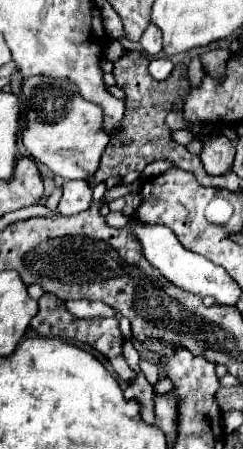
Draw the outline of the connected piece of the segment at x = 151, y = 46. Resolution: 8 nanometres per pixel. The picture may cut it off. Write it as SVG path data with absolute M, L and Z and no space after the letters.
M149 25L147 27L147 31L143 33L143 37L141 37L141 47L145 49L145 53L147 55L151 55L151 57L155 57L155 55L159 55L161 53L161 29L157 29L157 25Z

